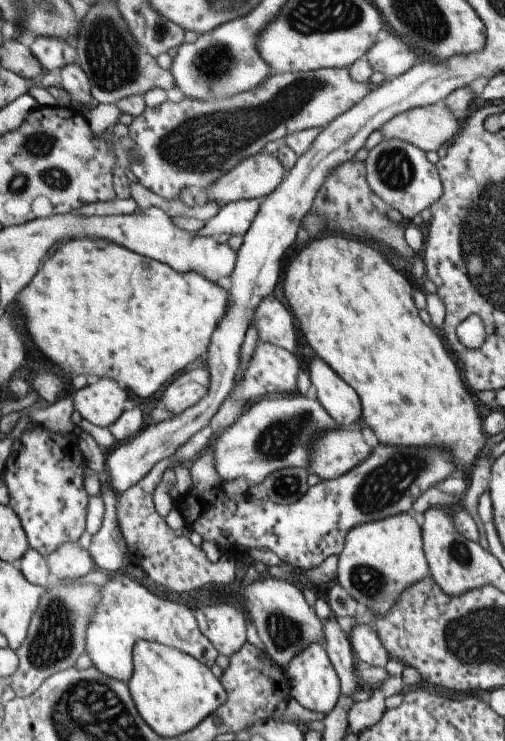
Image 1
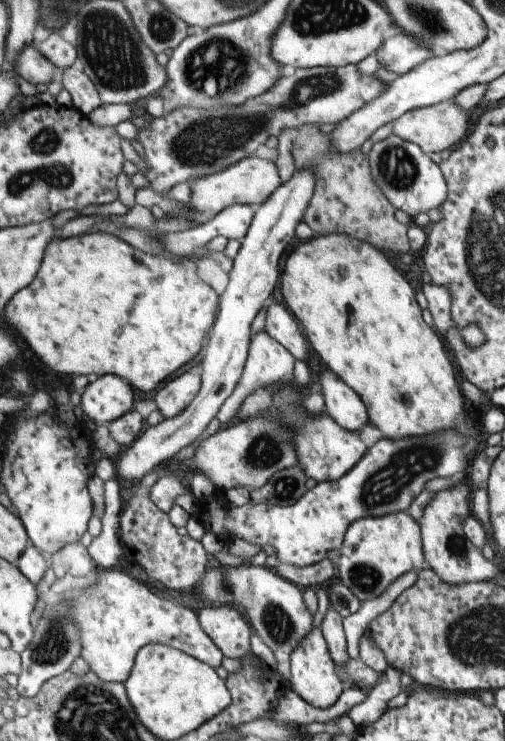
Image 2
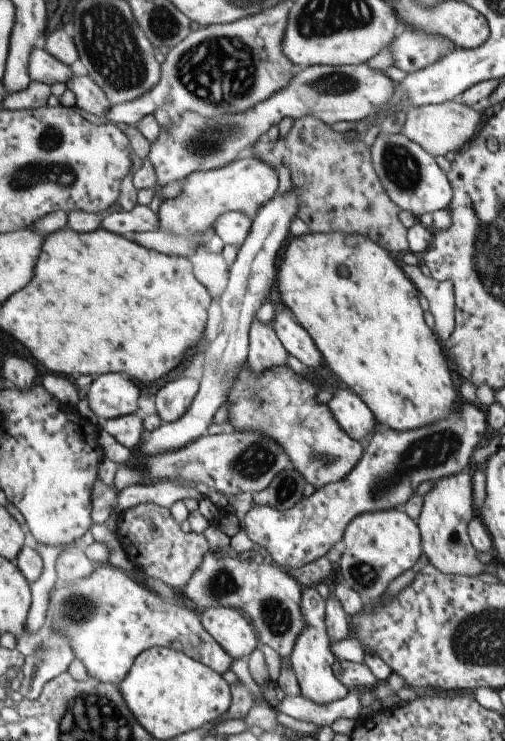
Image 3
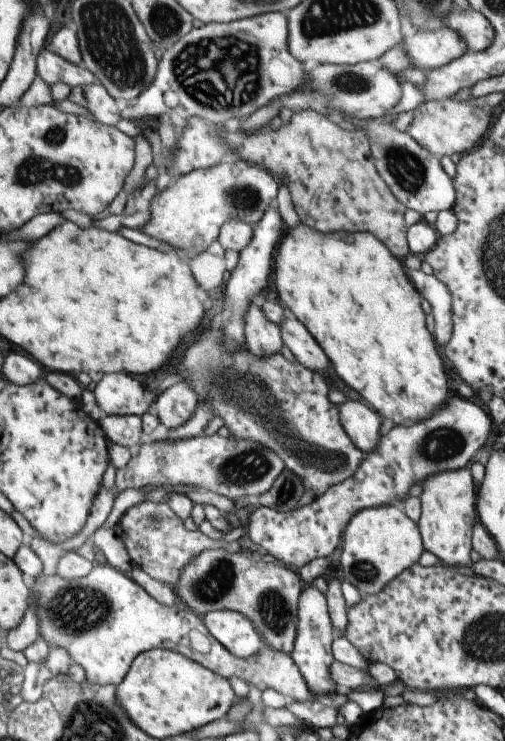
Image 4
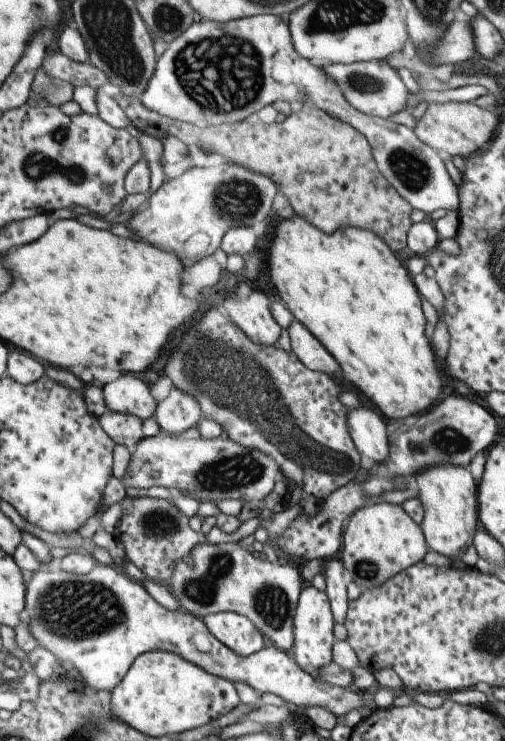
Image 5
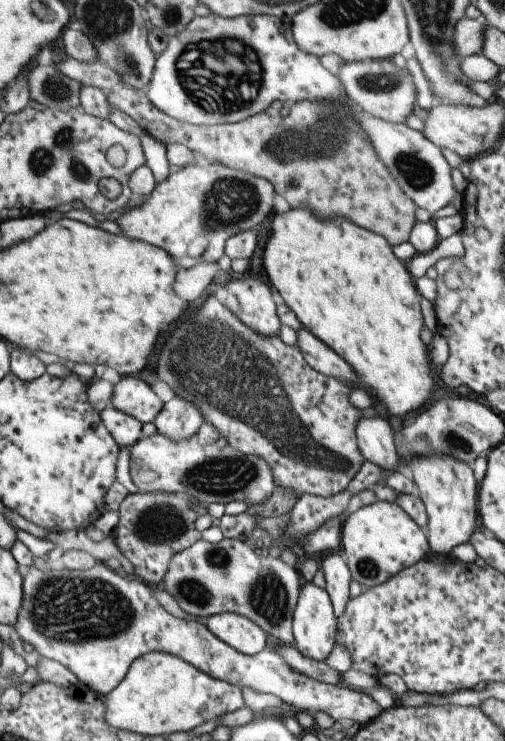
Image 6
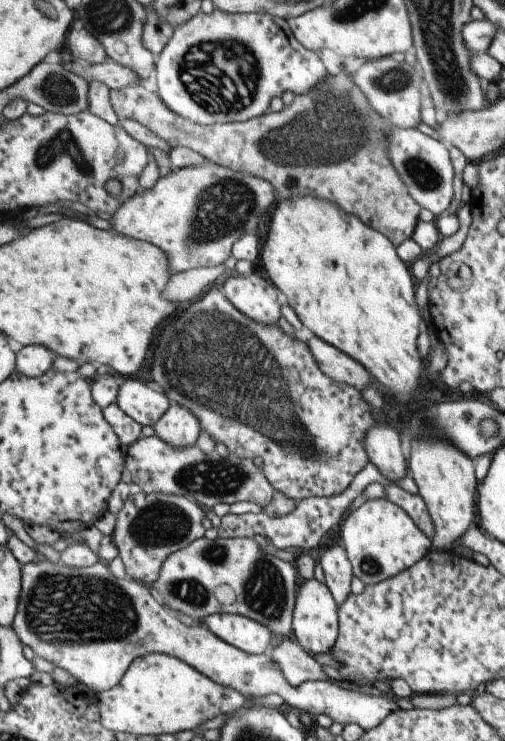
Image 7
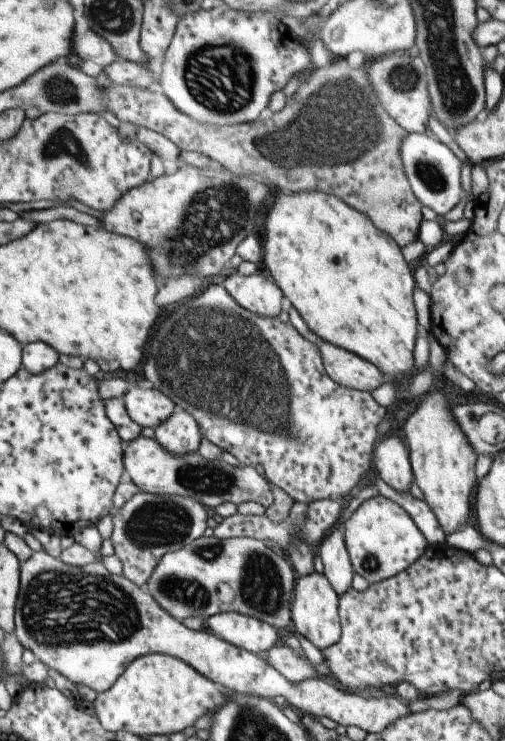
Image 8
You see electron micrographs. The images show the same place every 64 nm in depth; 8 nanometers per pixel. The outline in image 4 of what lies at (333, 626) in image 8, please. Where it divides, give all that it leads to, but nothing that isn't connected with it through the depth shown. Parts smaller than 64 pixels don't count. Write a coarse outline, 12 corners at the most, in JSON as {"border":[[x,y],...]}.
{"border":[[299,593],[290,657],[314,698],[329,676],[333,628],[325,595]]}

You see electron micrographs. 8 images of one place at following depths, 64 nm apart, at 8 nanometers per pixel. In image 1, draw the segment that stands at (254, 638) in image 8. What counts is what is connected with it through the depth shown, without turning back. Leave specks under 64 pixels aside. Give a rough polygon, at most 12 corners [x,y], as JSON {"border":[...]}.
{"border":[[217,602],[193,611],[197,628],[228,658],[245,643],[244,610]]}

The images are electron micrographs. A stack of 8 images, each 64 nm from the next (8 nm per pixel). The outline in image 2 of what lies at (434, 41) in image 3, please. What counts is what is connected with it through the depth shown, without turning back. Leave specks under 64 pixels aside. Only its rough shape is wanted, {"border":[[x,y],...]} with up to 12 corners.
{"border":[[403,32],[384,40],[375,54],[397,75],[436,55]]}

